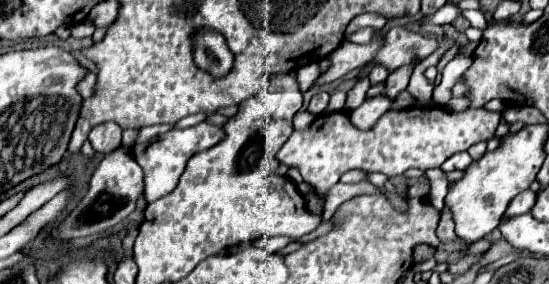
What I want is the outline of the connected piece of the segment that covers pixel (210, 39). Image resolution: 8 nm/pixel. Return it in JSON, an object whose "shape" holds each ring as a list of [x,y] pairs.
{"shape":[[[202,29],[192,35],[192,57],[214,79],[224,79],[234,67],[234,53],[228,49],[224,35],[214,29]]]}

